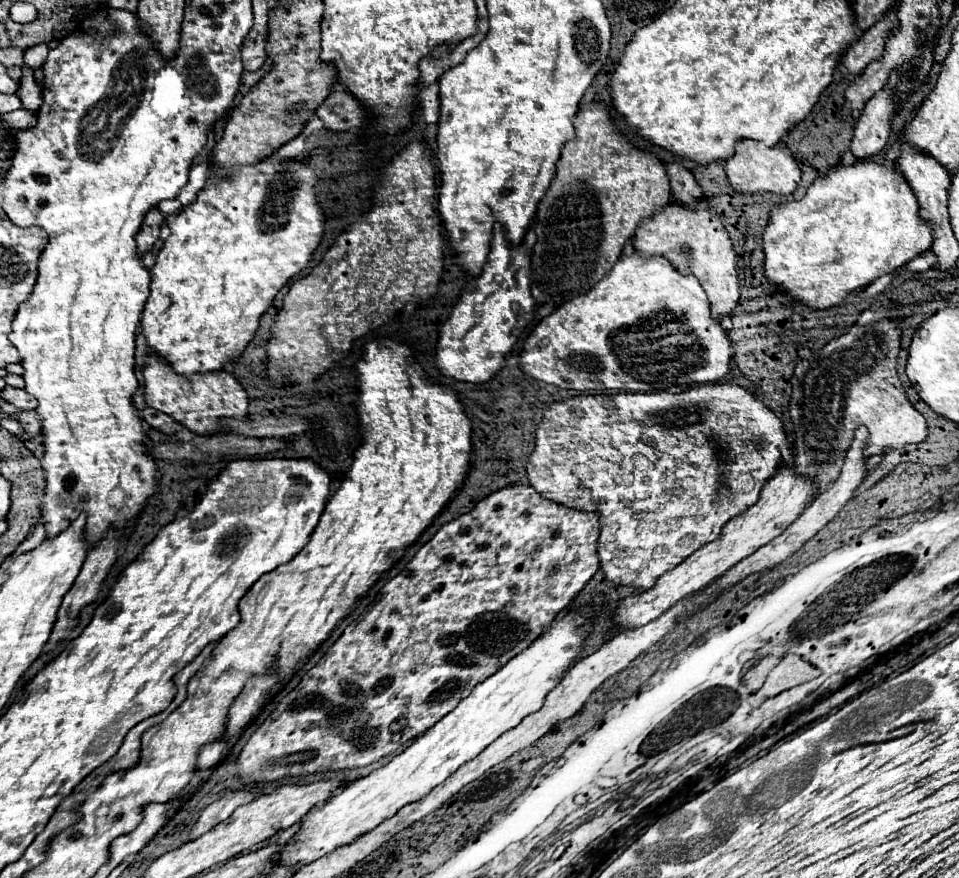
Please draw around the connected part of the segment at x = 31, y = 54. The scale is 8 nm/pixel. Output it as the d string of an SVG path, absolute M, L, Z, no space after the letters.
M44 44L28 48L28 50L24 50L24 64L36 70L36 68L40 68L44 64L46 56L48 56L48 46L44 46Z

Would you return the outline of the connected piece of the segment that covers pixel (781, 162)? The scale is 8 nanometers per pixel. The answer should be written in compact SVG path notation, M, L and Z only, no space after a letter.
M738 140L736 152L726 160L724 170L732 188L744 194L754 192L790 194L800 184L800 168L794 160L792 150L784 142L778 142L774 148L766 148L760 140Z

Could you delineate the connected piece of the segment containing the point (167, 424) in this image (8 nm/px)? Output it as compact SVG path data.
M152 414L152 416L146 416L146 418L142 418L148 426L152 426L152 428L156 428L156 430L162 430L162 432L166 432L166 434L174 434L174 432L178 432L182 426L180 424L176 424L176 420L172 418L172 416L166 416L166 414Z

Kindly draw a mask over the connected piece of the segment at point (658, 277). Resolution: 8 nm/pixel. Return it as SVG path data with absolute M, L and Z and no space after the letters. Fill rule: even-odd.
M636 248L628 254L622 254L618 258L618 262L614 264L614 268L598 282L592 286L592 290L564 302L560 308L556 308L550 316L546 316L528 336L528 340L524 342L524 350L520 356L520 366L528 376L534 376L536 380L560 386L560 388L574 388L574 390L626 390L626 392L660 392L660 390L668 390L668 388L688 388L692 384L714 384L714 382L722 382L728 372L730 372L730 362L734 356L734 342L728 336L728 332L722 328L720 322L714 320L712 316L712 308L710 308L710 300L706 296L706 292L702 290L700 282L696 276L692 274L682 274L678 270L674 270L674 264L670 264L668 260L664 260L664 256L652 256L652 258L644 258ZM674 308L684 308L684 320L676 320L674 316Z

